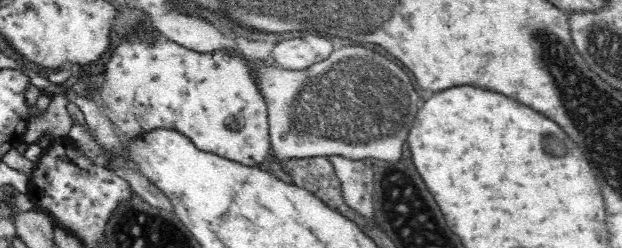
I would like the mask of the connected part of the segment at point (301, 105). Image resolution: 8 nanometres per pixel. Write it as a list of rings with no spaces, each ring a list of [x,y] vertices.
[[[342,46],[340,49],[333,50],[333,53],[327,59],[314,63],[306,70],[280,70],[273,64],[268,64],[266,60],[257,61],[254,59],[247,59],[247,66],[249,66],[251,77],[266,103],[270,148],[272,149],[272,156],[277,160],[286,161],[290,160],[290,158],[320,156],[329,158],[332,155],[340,155],[350,157],[355,161],[360,161],[362,158],[378,158],[378,160],[384,160],[384,162],[390,162],[390,164],[400,162],[402,148],[406,144],[406,134],[408,134],[410,126],[414,126],[414,114],[416,114],[414,108],[420,108],[420,106],[418,106],[418,94],[416,94],[410,78],[406,76],[406,72],[403,69],[400,70],[398,68],[397,63],[394,63],[392,59],[388,59],[379,53],[373,52],[372,49],[366,49],[362,46]]]

